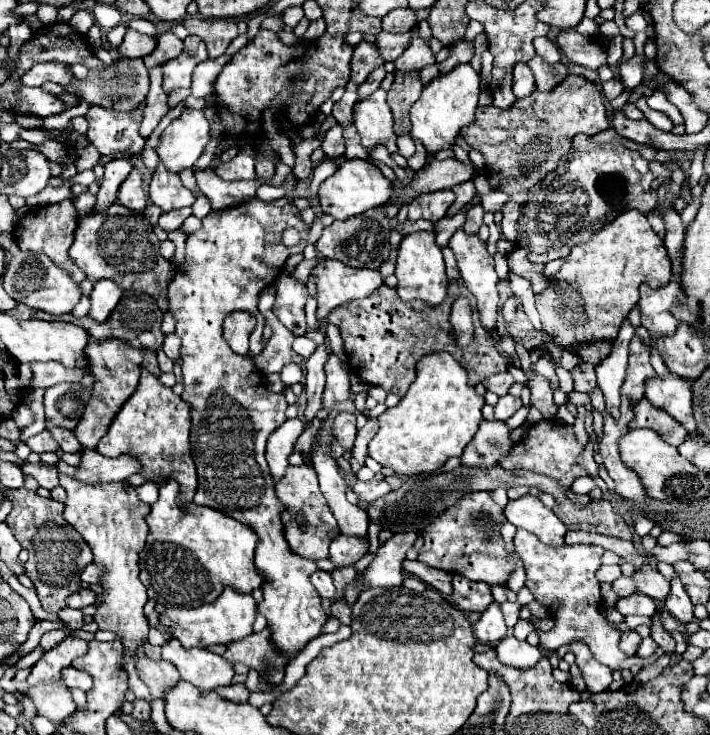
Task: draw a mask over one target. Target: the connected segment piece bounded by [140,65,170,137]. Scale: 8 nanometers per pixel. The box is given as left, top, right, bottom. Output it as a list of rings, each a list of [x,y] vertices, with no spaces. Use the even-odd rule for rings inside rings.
[[[162,65],[152,67],[148,73],[150,73],[150,91],[146,95],[146,109],[140,125],[140,135],[144,137],[148,137],[154,131],[154,127],[160,123],[160,119],[170,111],[168,95],[162,89]]]

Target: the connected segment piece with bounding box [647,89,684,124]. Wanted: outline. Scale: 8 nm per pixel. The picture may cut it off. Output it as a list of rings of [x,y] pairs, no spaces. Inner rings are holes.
[[[661,89],[653,91],[648,97],[647,103],[652,109],[665,113],[674,124],[683,124],[684,120],[681,113],[676,106],[667,100],[665,93]]]

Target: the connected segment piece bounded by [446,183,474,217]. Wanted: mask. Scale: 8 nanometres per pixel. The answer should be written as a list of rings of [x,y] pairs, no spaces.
[[[462,183],[462,185],[454,187],[452,191],[456,193],[456,201],[454,201],[452,207],[448,209],[448,215],[446,215],[446,217],[452,217],[452,215],[458,213],[466,203],[470,203],[470,199],[472,199],[472,195],[474,195],[474,185],[472,185],[472,183]]]

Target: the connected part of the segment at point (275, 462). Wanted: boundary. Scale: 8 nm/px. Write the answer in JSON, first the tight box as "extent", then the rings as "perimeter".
{"extent":[266,417,304,481],"perimeter":[[[294,417],[286,419],[270,437],[268,437],[268,447],[266,447],[266,461],[270,465],[272,479],[278,481],[288,467],[288,457],[294,451],[294,443],[304,431],[304,423]]]}

